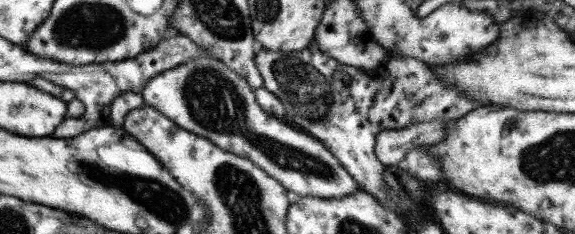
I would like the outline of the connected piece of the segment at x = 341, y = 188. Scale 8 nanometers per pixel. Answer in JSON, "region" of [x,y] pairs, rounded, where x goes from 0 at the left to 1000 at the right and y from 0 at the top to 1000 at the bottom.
{"region":[[[365,231],[256,338],[242,402],[250,449],[266,457],[310,543],[358,590],[376,628],[433,679],[497,816],[523,842],[591,850],[624,812],[557,598],[463,483],[445,440],[442,389],[424,338]]]}

